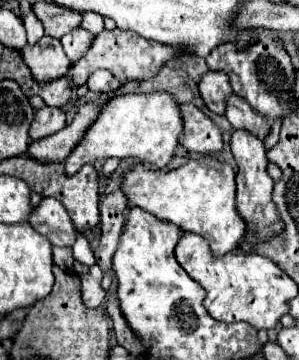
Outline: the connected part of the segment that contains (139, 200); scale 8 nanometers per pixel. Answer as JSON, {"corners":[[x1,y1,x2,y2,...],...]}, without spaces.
{"corners":[[212,155,190,159,182,167,170,171,156,171,136,165,124,175,122,189,130,207,140,207,186,233,202,235,210,243,212,253,218,257,238,249,238,243,246,235,246,221,242,221,242,215,236,209,234,169]]}

